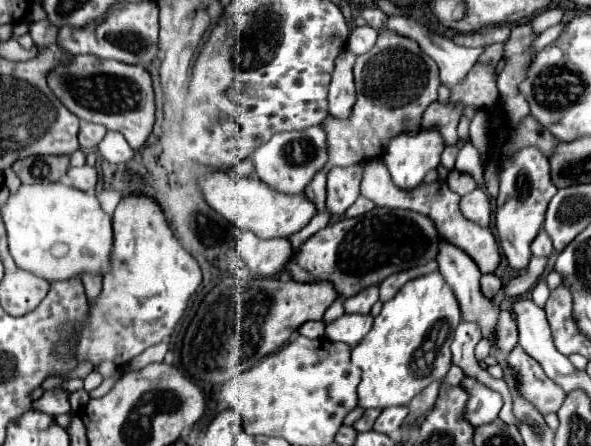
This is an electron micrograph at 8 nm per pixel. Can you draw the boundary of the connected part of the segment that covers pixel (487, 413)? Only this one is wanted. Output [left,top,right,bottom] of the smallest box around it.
[460,376,500,426]

